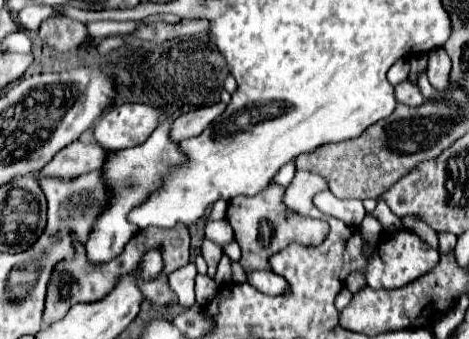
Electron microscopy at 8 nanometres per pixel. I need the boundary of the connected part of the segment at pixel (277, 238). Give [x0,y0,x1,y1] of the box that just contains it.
[227,186,329,270]

